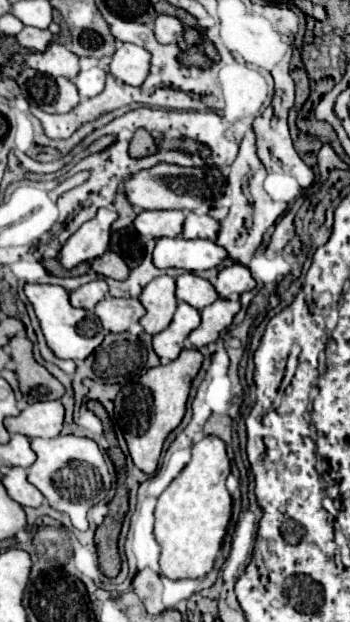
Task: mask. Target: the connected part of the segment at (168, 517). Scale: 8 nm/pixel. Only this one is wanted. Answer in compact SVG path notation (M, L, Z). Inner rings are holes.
M204 436L200 442L192 444L192 460L162 492L156 504L153 534L162 548L162 576L172 580L200 578L212 570L232 516L232 496L226 488L228 474L230 460L218 436Z

